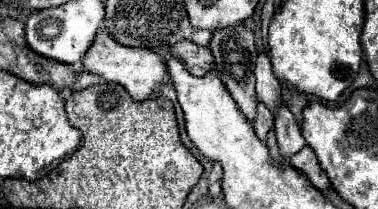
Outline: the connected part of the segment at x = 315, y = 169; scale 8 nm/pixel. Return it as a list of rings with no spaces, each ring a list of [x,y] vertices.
[[[303,146],[303,148],[299,150],[299,154],[295,154],[293,158],[289,158],[289,164],[291,164],[295,170],[303,172],[303,174],[311,180],[311,184],[315,184],[317,190],[325,192],[325,190],[329,188],[329,178],[327,178],[327,174],[321,170],[321,166],[319,166],[319,162],[317,162],[317,158],[315,158],[315,152],[313,152],[309,146]]]

